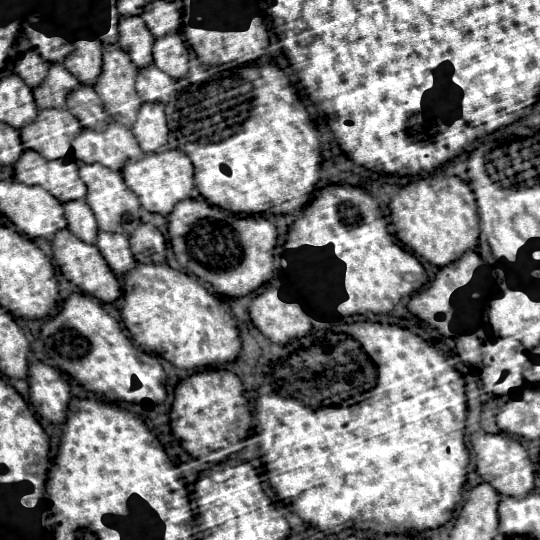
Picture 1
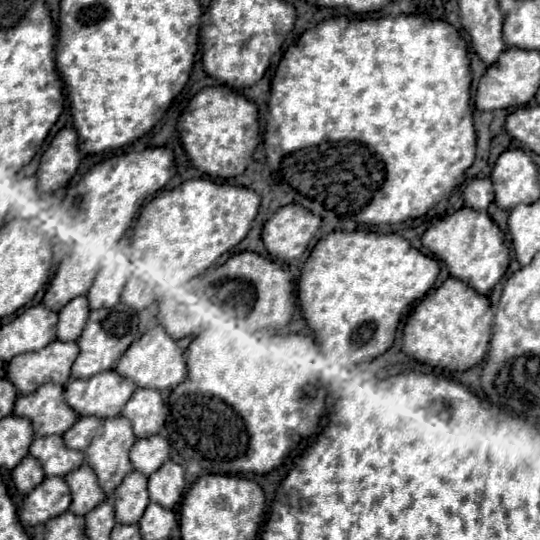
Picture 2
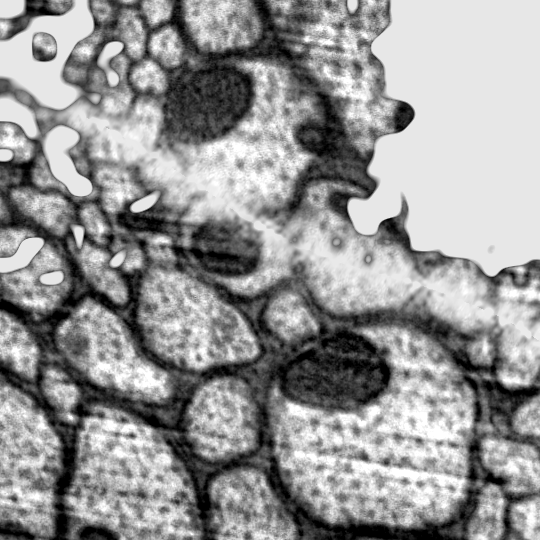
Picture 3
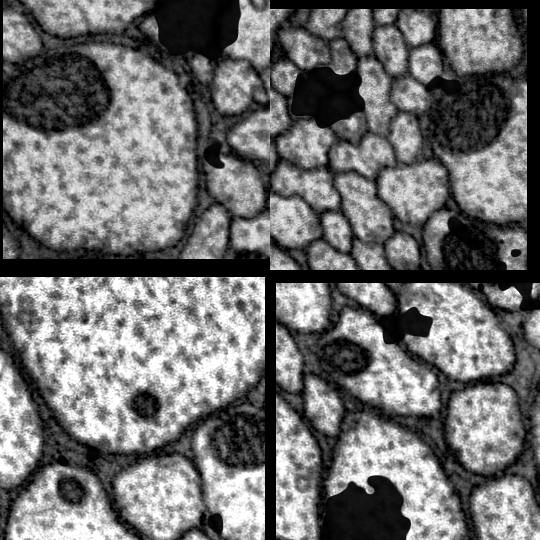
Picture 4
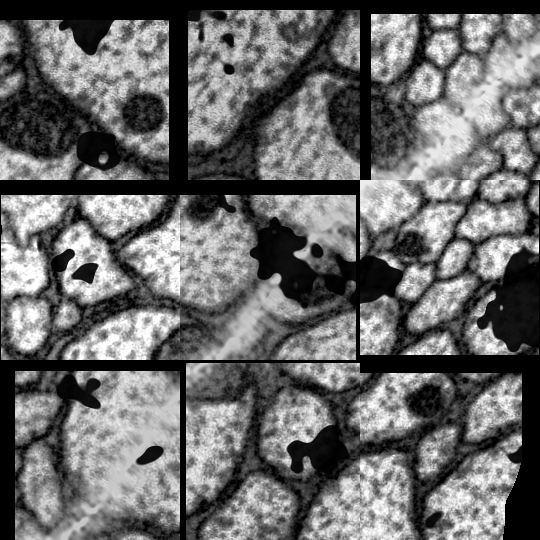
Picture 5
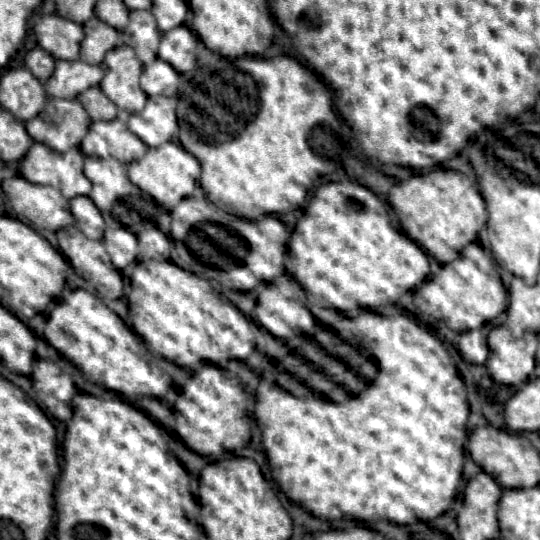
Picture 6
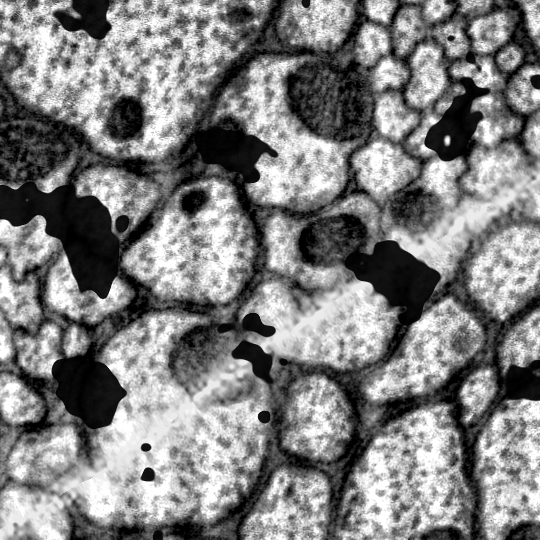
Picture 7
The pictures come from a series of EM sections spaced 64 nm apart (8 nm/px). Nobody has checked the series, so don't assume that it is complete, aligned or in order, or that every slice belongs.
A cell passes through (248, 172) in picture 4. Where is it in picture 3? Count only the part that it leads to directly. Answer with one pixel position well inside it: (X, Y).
(519, 467)

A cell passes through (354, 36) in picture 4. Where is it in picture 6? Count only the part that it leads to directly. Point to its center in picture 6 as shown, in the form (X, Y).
(111, 8)

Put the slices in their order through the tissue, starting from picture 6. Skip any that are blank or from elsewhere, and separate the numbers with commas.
6, 7, 3, 2, 5, 1, 4

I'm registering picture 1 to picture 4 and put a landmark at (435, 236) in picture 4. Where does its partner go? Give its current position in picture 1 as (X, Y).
(179, 228)

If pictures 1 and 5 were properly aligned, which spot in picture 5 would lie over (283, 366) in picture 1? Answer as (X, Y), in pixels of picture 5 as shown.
(234, 369)

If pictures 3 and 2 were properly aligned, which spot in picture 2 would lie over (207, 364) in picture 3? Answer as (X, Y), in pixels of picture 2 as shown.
(206, 188)

